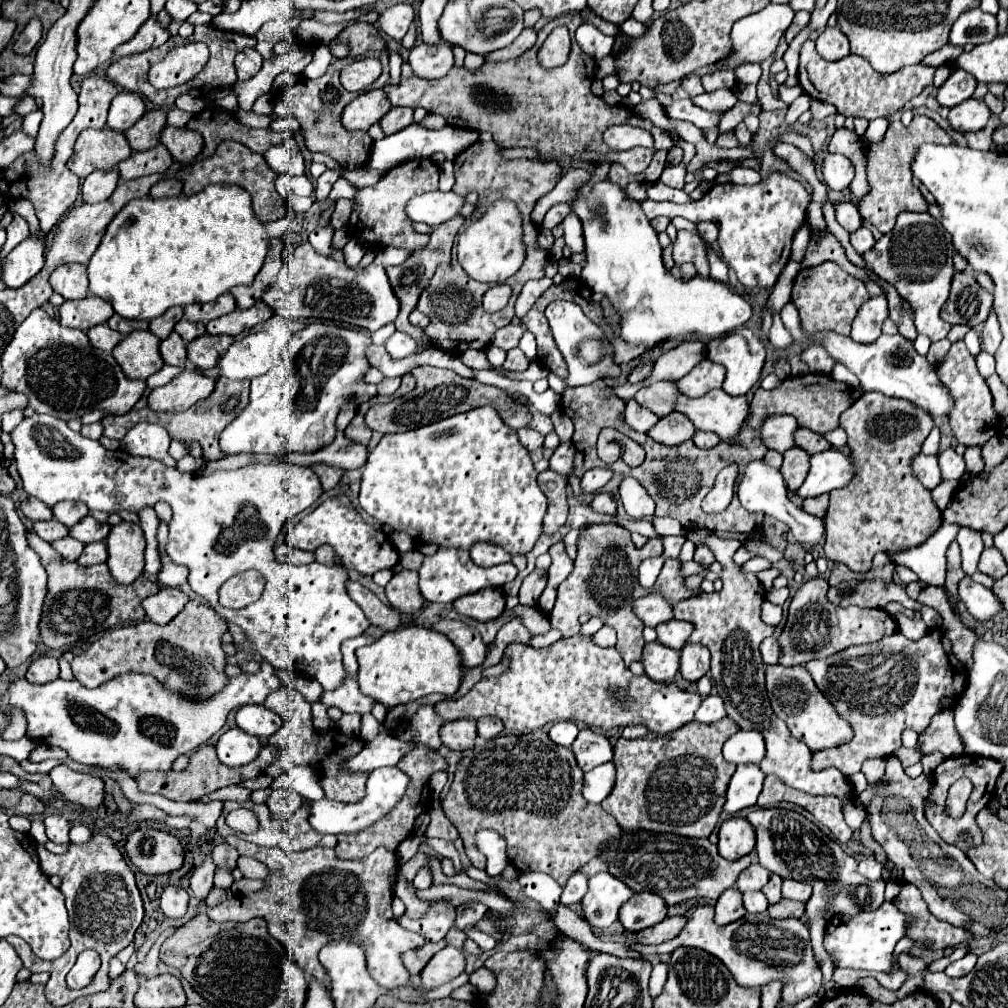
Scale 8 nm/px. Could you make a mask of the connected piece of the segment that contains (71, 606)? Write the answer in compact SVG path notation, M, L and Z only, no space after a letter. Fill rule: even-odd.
M27 529L27 541L31 549L41 557L41 563L47 571L47 597L43 603L43 617L39 621L39 633L45 647L63 649L117 625L145 619L141 601L159 591L155 581L141 575L131 585L121 585L111 577L105 563L81 567L79 563L65 561L49 543L39 539L33 529Z

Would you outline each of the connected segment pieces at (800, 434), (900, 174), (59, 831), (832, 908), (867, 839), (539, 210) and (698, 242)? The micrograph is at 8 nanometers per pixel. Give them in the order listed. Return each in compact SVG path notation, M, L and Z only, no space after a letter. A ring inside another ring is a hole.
M797 429L797 433L795 433L795 447L803 447L803 451L807 451L809 455L815 455L815 453L831 449L831 445L825 441L823 435L813 433L809 429Z
M915 115L909 127L905 127L901 121L891 121L885 137L879 143L867 143L865 145L867 177L869 177L871 193L859 201L859 213L867 223L877 227L883 235L895 227L899 213L903 213L903 211L915 211L915 213L927 211L927 201L923 199L919 189L911 183L911 179L913 179L911 157L915 155L915 151L921 143L947 145L953 141L933 119L929 119L925 115Z
M49 815L49 817L45 817L45 827L47 827L49 841L53 841L53 843L67 843L69 841L71 823L65 817Z
M755 807L747 821L757 831L757 847L755 853L759 857L759 863L769 869L771 873L777 873L781 879L795 879L809 883L813 887L813 895L807 901L807 917L811 923L811 943L813 951L821 960L823 975L822 986L818 992L819 998L828 1000L836 996L841 988L833 981L833 963L823 946L823 939L827 921L825 913L849 913L857 915L861 911L873 911L877 909L885 897L885 881L869 881L859 875L857 861L847 855L839 843L831 841L815 823L805 819L801 813L789 811L789 809L759 809ZM833 903L833 905L831 905Z
M863 823L863 825L861 825L861 841L863 841L863 843L865 843L865 845L867 845L867 847L869 847L869 849L871 849L875 855L877 855L877 861L883 861L883 863L887 861L887 857L885 857L883 849L881 849L881 847L879 847L879 845L877 845L873 839L871 839L869 825L867 825L867 823Z
M583 169L567 171L567 173L559 179L559 183L555 185L555 189L553 189L551 193L547 193L547 195L535 205L535 209L533 209L533 213L531 213L533 223L541 225L545 213L547 213L553 205L557 205L557 203L569 203L569 199L571 199L573 193L577 191L575 187L581 185L583 181L587 181L589 177L591 177L591 175L589 175L587 171L583 171Z
M677 231L677 241L673 247L673 261L677 265L691 261L697 267L699 277L709 277L707 243L691 231Z

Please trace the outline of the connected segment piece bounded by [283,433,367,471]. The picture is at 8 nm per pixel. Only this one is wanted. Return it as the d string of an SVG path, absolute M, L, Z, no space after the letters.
M339 433L335 437L335 441L331 445L327 445L327 449L319 449L317 453L307 453L307 455L299 455L299 453L289 453L283 457L285 461L297 463L297 465L311 465L311 463L327 463L333 467L341 467L345 471L349 469L359 469L365 465L367 461L367 447L361 443L355 443L351 439L347 439L343 433Z

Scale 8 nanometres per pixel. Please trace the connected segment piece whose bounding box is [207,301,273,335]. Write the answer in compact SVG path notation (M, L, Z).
M257 301L249 309L235 309L227 315L207 323L207 331L211 335L239 335L259 323L265 323L271 315L273 315L273 309L269 305L265 305L263 301Z

